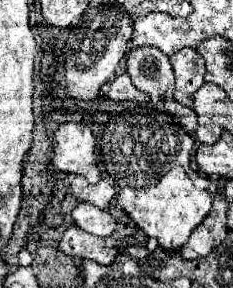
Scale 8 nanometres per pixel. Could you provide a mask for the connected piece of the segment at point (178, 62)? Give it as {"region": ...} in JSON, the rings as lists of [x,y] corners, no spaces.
{"region":[[[180,49],[170,57],[176,75],[174,97],[182,105],[190,107],[190,97],[204,83],[204,61],[194,49]]]}

